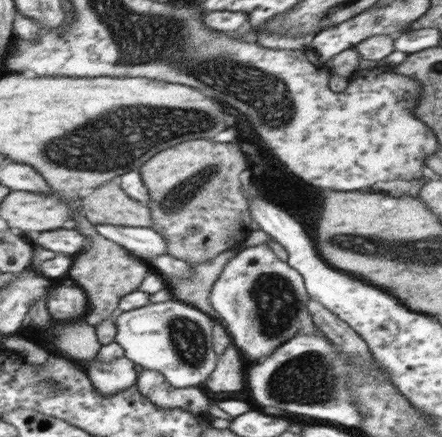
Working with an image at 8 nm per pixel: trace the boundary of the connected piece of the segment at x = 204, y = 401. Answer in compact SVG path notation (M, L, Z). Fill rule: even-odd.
M143 369L138 373L136 386L147 400L151 400L157 408L163 408L163 410L181 408L194 416L209 416L209 406L214 403L200 387L174 387L155 370Z

